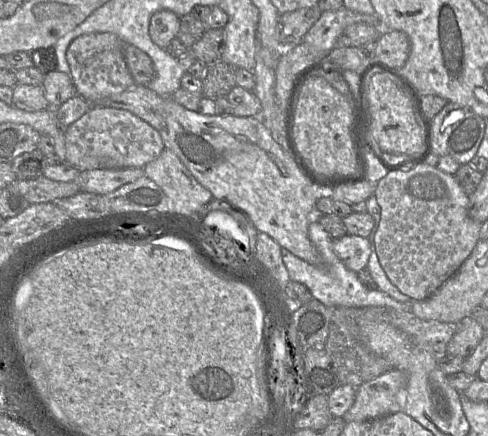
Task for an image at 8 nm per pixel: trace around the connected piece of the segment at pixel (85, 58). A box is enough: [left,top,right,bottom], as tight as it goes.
[66,32,135,104]

